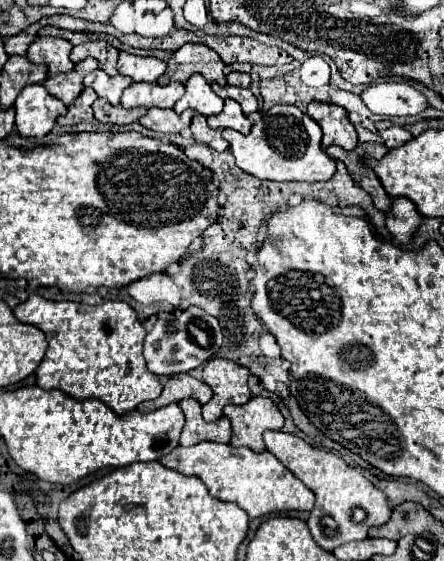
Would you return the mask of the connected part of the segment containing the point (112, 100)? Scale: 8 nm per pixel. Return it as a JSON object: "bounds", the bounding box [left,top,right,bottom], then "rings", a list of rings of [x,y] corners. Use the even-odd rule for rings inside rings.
{"bounds":[84,69,132,105],"rings":[[[96,69],[92,71],[90,75],[86,75],[84,79],[84,87],[90,87],[96,91],[98,97],[104,97],[110,105],[118,105],[120,103],[120,97],[122,97],[122,91],[126,87],[132,85],[132,79],[126,79],[122,75],[116,75],[116,77],[108,77],[102,69]]]}

